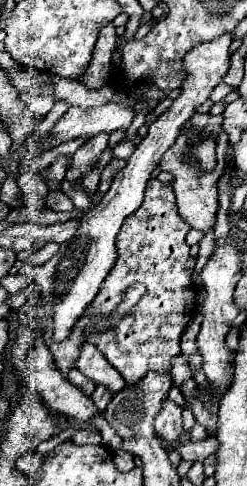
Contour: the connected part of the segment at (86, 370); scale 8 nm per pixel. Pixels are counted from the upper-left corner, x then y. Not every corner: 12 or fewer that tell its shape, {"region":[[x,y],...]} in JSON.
{"region":[[92,344],[82,346],[74,366],[114,394],[124,378]]}

